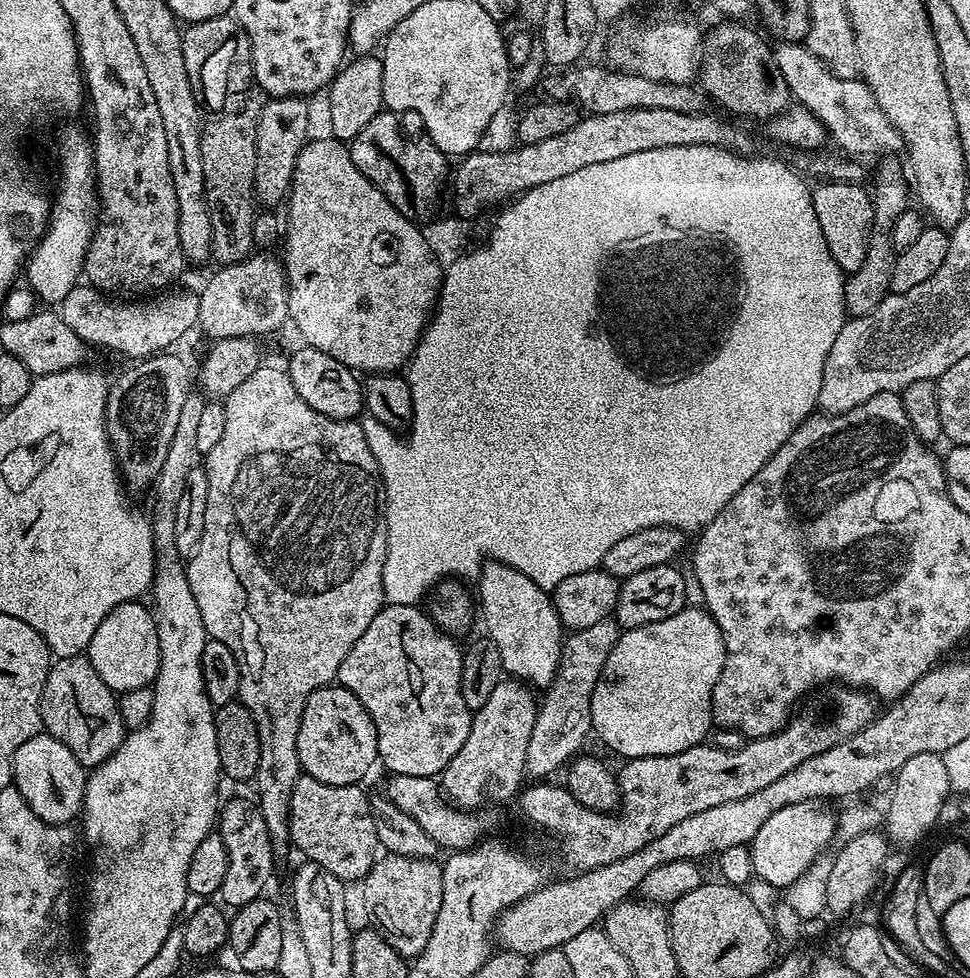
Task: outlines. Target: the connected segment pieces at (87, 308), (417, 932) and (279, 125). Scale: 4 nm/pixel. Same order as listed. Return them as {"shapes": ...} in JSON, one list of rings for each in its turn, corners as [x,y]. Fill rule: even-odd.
{"shapes":[[[[77,286],[74,288],[67,289],[66,295],[68,297],[64,300],[64,308],[62,308],[62,315],[66,326],[70,326],[70,329],[74,330],[74,332],[81,337],[84,343],[88,346],[93,346],[93,344],[101,344],[104,348],[109,348],[112,352],[121,352],[124,356],[136,356],[132,358],[147,358],[149,356],[155,356],[157,354],[164,354],[169,351],[168,348],[171,346],[175,340],[180,340],[184,336],[184,332],[188,332],[197,327],[197,320],[199,318],[199,300],[200,297],[194,291],[192,292],[172,292],[176,290],[168,290],[163,294],[153,295],[151,298],[141,299],[139,302],[125,302],[120,298],[109,298],[105,293],[91,287],[91,286]]],[[[384,854],[377,859],[362,881],[364,887],[364,900],[377,920],[379,931],[387,936],[390,946],[398,955],[405,958],[421,956],[430,942],[430,934],[434,934],[434,924],[438,918],[438,908],[442,906],[442,867],[435,859],[423,860],[409,856],[393,856]]],[[[278,96],[265,103],[256,127],[256,165],[254,166],[254,190],[256,199],[265,209],[283,205],[292,191],[294,166],[298,154],[310,139],[308,133],[308,103],[303,96]]]]}

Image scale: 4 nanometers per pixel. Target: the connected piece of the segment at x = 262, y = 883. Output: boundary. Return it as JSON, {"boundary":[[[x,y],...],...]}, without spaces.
{"boundary":[[[232,800],[223,805],[218,812],[218,831],[222,842],[226,842],[226,852],[230,866],[226,866],[226,878],[218,893],[232,910],[240,909],[250,902],[261,899],[272,880],[272,871],[278,865],[278,859],[271,848],[271,836],[266,821],[255,807],[248,808],[244,800]]]}

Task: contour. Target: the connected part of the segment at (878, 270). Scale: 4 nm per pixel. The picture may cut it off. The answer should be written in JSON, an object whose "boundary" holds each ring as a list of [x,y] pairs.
{"boundary":[[[886,156],[881,159],[883,161],[876,170],[874,186],[871,185],[870,188],[874,218],[870,238],[867,240],[866,259],[862,262],[862,266],[844,281],[844,310],[849,317],[870,314],[892,292],[894,262],[898,255],[893,246],[894,221],[910,204],[910,200],[908,200],[910,186],[906,179],[906,172],[903,163],[900,164],[896,159],[898,158],[894,156]]]}

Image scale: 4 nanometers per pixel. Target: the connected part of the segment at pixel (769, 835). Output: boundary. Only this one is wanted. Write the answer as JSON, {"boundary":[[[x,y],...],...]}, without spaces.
{"boundary":[[[819,800],[798,802],[770,814],[762,824],[762,830],[752,839],[752,871],[757,881],[771,885],[773,889],[787,890],[802,878],[813,863],[825,855],[831,840],[837,839],[837,813],[831,812],[827,803]]]}

